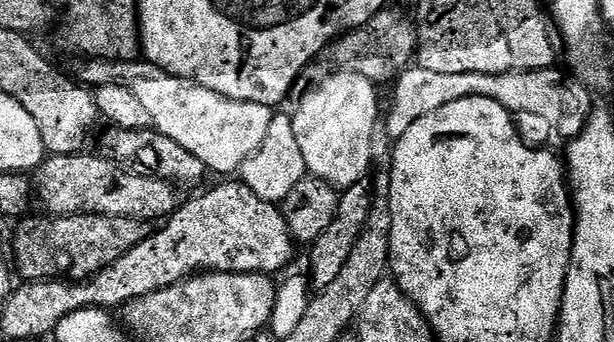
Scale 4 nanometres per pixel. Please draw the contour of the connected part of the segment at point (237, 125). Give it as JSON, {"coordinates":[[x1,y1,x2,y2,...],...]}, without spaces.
{"coordinates":[[85,58,80,62,75,76,80,83,93,90,100,90,111,86,123,86,131,90,131,94,139,97,139,102,151,114,153,118,153,128,156,131,167,134,167,138,175,138,183,150,191,150,202,162,206,169,215,172,237,172,246,167,249,161,264,148,269,141,269,132,273,129,275,112,268,104,256,104,255,102,243,102,242,100,232,100,207,86,197,83,196,80,188,80,182,76,161,68,158,64,146,62,144,59,134,58,132,60,103,60,100,58]]}

